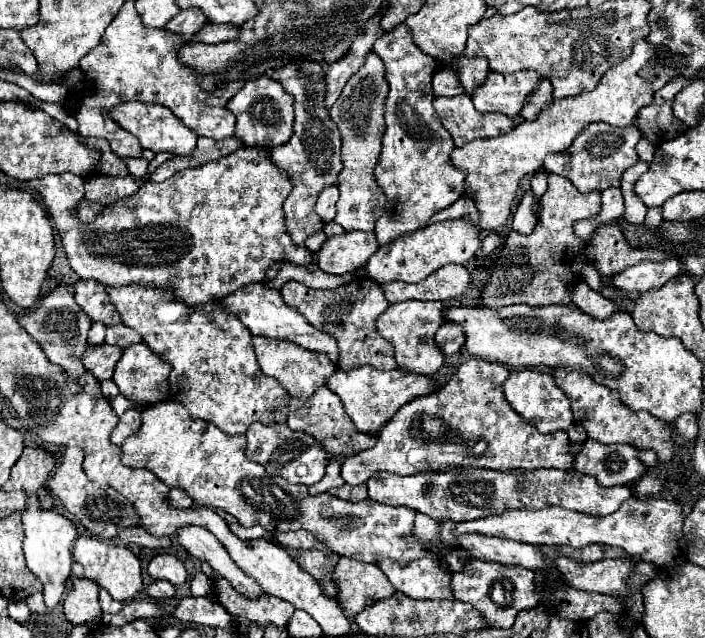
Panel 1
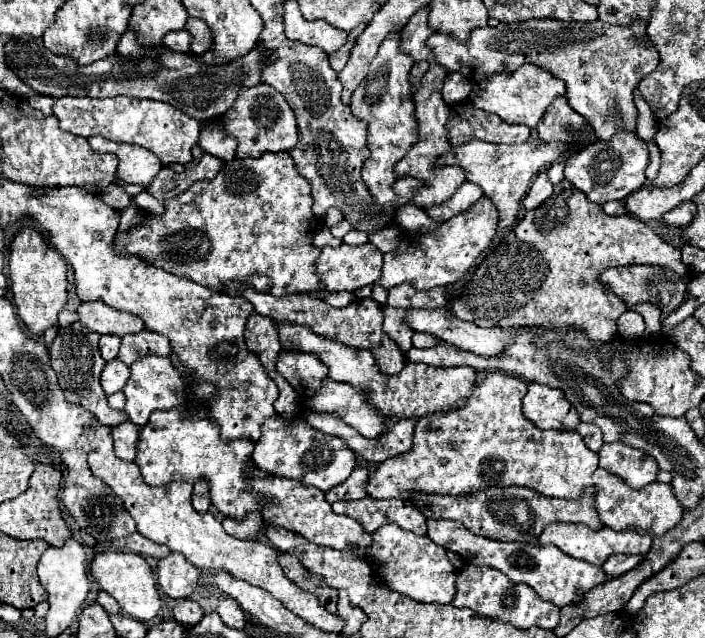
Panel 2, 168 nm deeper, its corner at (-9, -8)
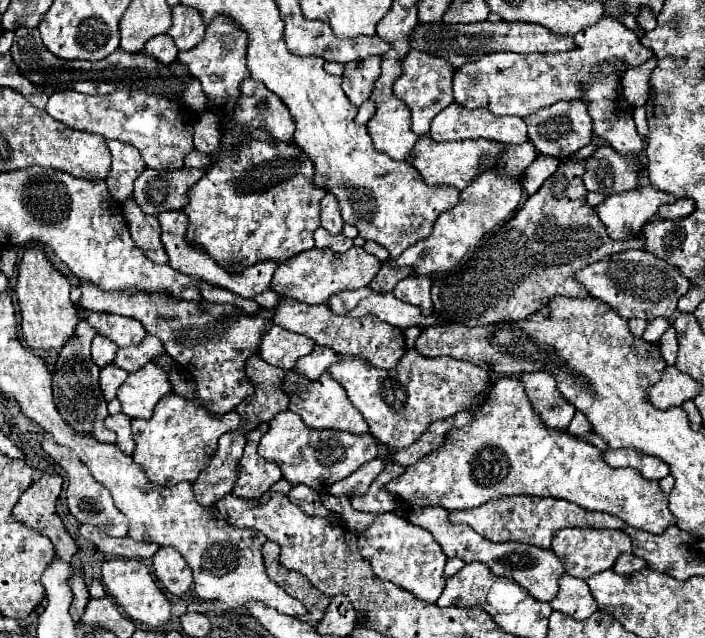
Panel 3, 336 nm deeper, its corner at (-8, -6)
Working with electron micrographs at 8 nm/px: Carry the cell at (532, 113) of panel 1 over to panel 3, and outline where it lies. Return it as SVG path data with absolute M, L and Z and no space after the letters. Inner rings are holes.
M571 100L571 102L557 102L553 106L541 108L529 116L525 116L525 124L529 128L529 140L535 144L539 154L553 156L557 160L567 160L571 154L581 150L591 142L593 136L593 120L589 116L589 110L583 100Z

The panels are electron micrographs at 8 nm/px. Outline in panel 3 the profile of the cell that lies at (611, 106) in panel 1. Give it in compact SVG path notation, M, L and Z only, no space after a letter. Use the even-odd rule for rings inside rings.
M421 136L413 148L413 152L409 154L409 160L413 164L413 168L417 168L417 172L423 176L423 180L429 186L453 186L457 190L463 190L473 178L477 178L477 174L481 174L485 168L495 164L495 156L501 152L499 142L491 142L491 140L461 140L461 142L435 142L427 136Z

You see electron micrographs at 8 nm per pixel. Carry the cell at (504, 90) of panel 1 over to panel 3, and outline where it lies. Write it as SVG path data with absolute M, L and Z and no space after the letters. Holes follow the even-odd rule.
M603 16L597 24L581 30L577 36L573 36L577 48L571 52L561 52L561 54L513 54L513 52L497 52L497 54L487 54L485 58L481 58L479 62L469 62L469 66L461 66L455 70L453 76L453 92L455 92L455 102L461 104L463 108L475 110L475 108L487 108L489 112L493 112L495 116L529 116L539 108L551 106L555 102L561 100L577 100L583 98L587 86L597 78L597 74L609 74L609 68L603 70L601 64L611 62L611 72L621 72L621 66L627 68L635 68L643 62L647 62L653 52L649 48L645 48L639 42L639 36L629 30L627 26L623 26L619 20Z

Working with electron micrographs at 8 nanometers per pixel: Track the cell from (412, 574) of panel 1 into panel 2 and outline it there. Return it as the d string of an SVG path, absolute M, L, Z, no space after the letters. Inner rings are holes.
M396 524L378 528L372 536L370 554L374 558L374 570L378 562L380 580L392 590L414 598L416 602L450 604L456 592L456 568L448 562L442 546L434 544L428 536L416 536L414 532L402 530Z

